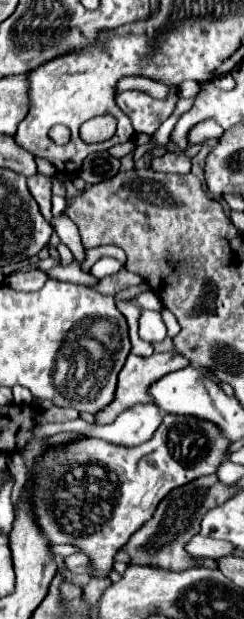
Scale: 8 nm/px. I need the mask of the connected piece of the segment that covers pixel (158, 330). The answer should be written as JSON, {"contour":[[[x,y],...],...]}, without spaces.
{"contour":[[[140,308],[140,338],[154,344],[154,342],[162,342],[166,338],[166,324],[160,316],[160,312],[156,310],[146,310],[146,308]]]}

